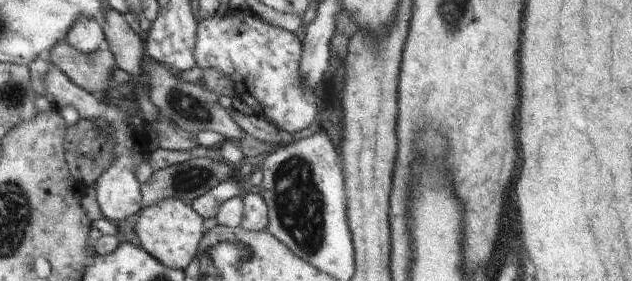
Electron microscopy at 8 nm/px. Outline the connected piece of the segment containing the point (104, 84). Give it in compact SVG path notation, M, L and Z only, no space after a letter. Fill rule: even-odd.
M105 39L93 53L82 52L61 40L49 51L47 58L74 84L94 95L107 93L113 83L111 70L116 66L115 56Z

